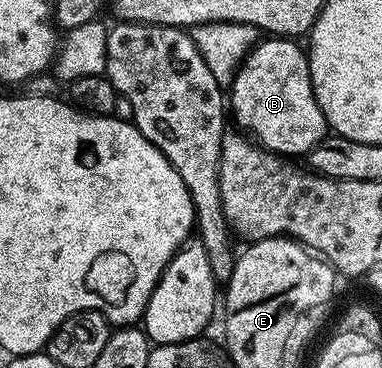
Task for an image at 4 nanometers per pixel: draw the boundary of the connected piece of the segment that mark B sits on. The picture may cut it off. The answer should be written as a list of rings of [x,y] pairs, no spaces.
[[[270,36],[259,41],[246,55],[234,73],[233,82],[228,86],[228,106],[232,111],[232,122],[239,131],[245,132],[258,145],[274,154],[295,156],[309,155],[310,151],[327,137],[326,117],[314,95],[310,79],[310,59],[307,51],[297,46],[297,41],[286,36]]]

